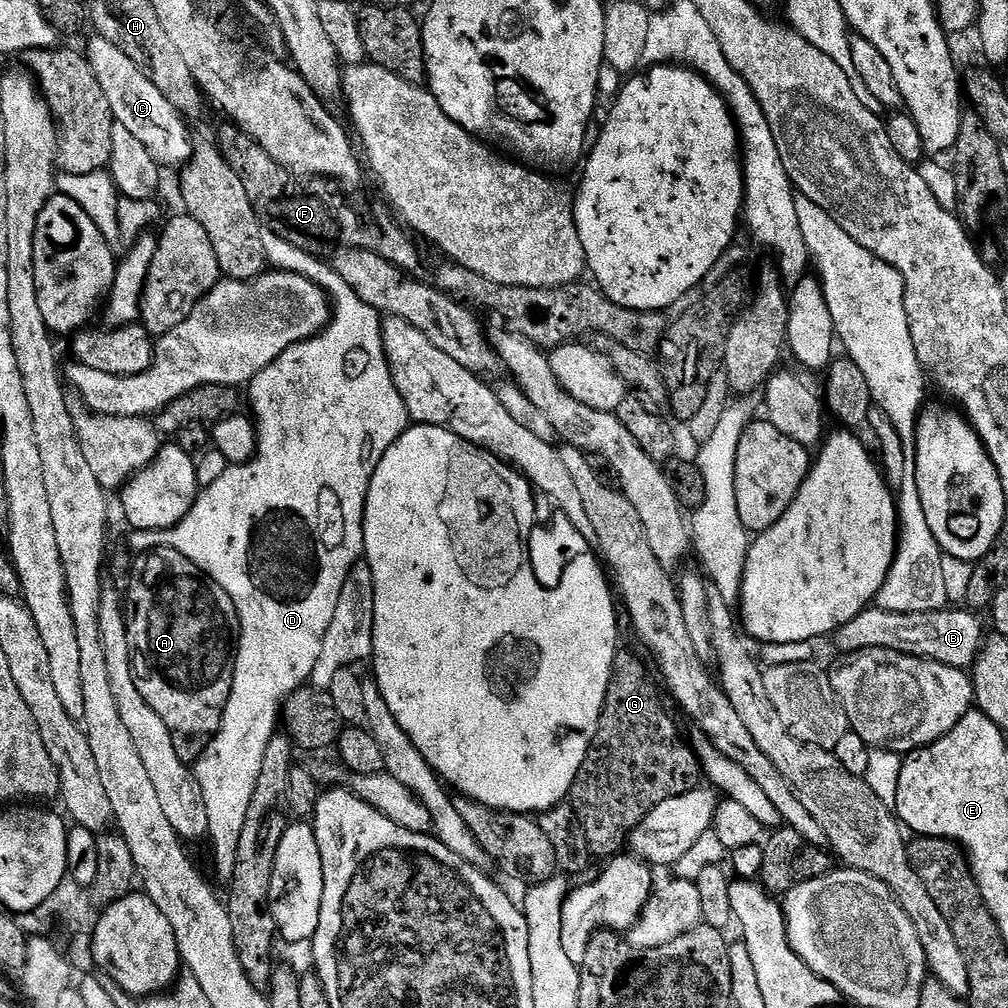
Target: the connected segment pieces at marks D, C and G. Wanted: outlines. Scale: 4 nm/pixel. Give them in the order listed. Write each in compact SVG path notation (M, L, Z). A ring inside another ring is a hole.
M308 256L305 260L284 260L278 264L281 272L301 272L306 278L310 278L315 284L320 285L329 297L334 301L332 319L328 327L318 336L311 336L309 340L303 340L300 344L290 346L290 350L275 360L266 370L262 370L250 381L252 388L251 415L256 421L256 437L259 438L256 447L256 456L245 464L234 464L225 467L224 473L197 495L194 506L182 522L178 522L173 528L161 528L159 532L133 531L130 547L133 553L143 554L153 548L173 548L178 550L194 566L198 566L211 580L218 582L236 607L236 613L240 619L238 629L238 651L235 653L236 669L232 679L232 693L226 702L224 717L220 723L220 729L208 742L200 759L194 765L196 781L202 786L202 798L206 798L206 814L210 818L208 836L216 846L216 872L224 882L232 879L234 866L238 858L238 838L242 838L242 826L246 826L246 810L250 810L250 798L254 798L254 786L258 782L258 770L262 770L262 758L266 754L266 746L270 738L278 731L278 721L282 716L284 701L292 693L305 687L311 681L314 666L318 666L318 654L322 654L322 642L326 638L326 632L330 630L330 622L334 622L334 606L338 606L338 594L342 594L342 585L346 583L346 574L354 567L357 560L364 556L364 507L366 506L366 494L370 490L370 482L374 478L374 470L378 470L378 462L386 454L390 446L410 426L410 417L406 406L402 402L402 394L394 386L394 378L390 374L388 355L384 353L384 329L382 327L381 313L376 312L346 282L342 280L331 263L323 264L320 260Z
M101 36L92 38L86 47L86 55L94 74L98 74L98 82L102 82L102 91L110 102L115 123L126 126L126 130L130 130L130 134L134 134L134 138L138 138L150 150L156 163L165 169L179 169L187 164L192 156L194 139L184 125L185 117L174 106L170 106L166 94L162 94L162 90L150 82L147 71L126 58L126 54L118 50L114 42Z
M617 651L604 709L600 715L600 725L592 740L592 748L586 754L586 762L582 762L582 770L578 770L574 778L570 793L571 811L575 819L579 820L582 830L586 830L586 842L593 857L615 857L623 849L620 847L629 843L633 830L640 825L642 818L646 818L646 814L650 814L650 810L658 806L658 802L666 802L666 798L678 798L701 787L700 759L691 743L686 742L686 736L684 740L675 718L668 713L662 688L661 692L659 686L652 681L647 666L634 653Z

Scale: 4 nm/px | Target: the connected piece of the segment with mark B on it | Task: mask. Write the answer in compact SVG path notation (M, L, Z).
M869 606L835 632L837 653L885 648L911 656L924 656L927 660L942 662L946 666L971 669L985 642L986 631L984 632L984 624L976 617L979 615L975 611L963 607L954 608L946 607L941 612L898 614Z

